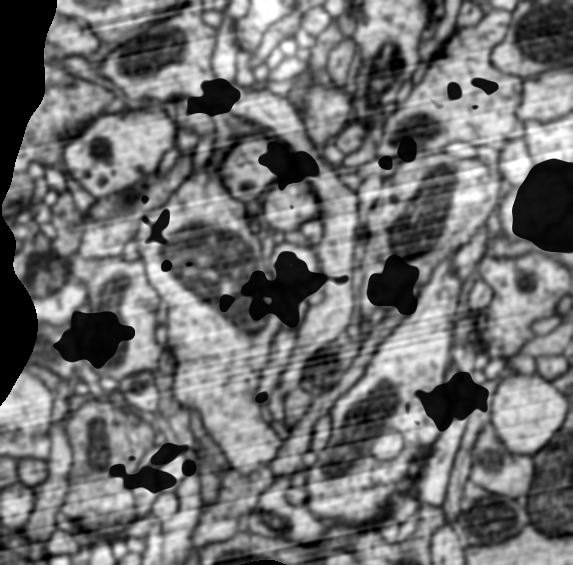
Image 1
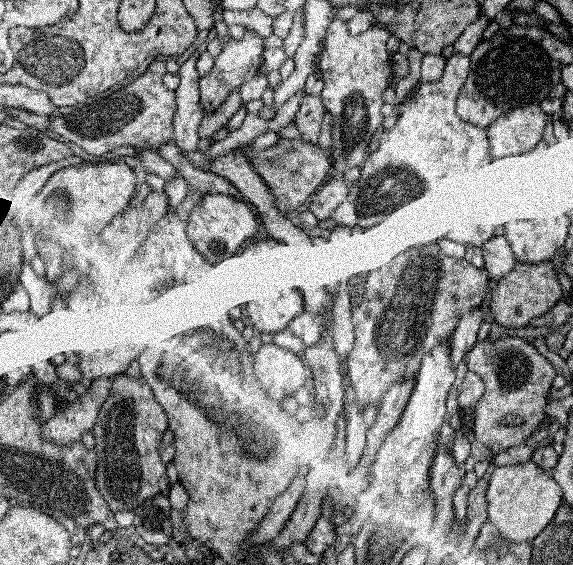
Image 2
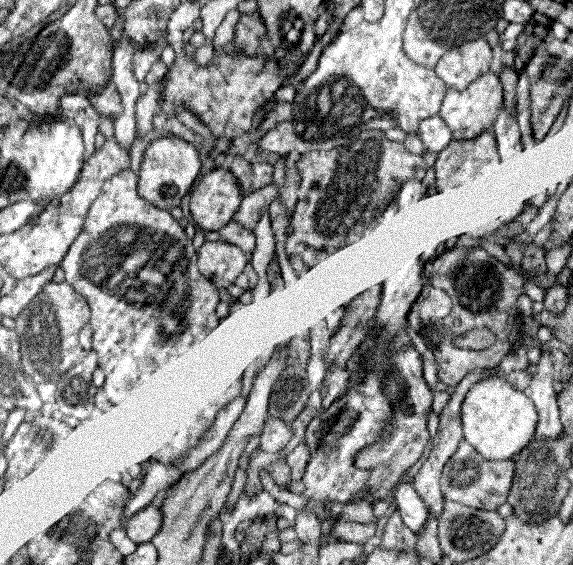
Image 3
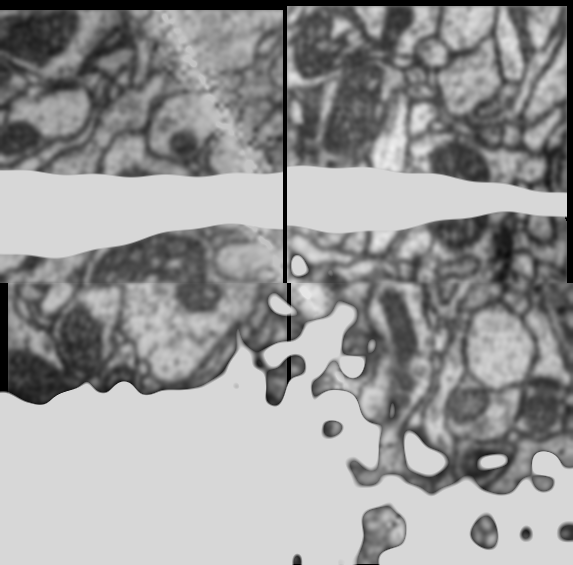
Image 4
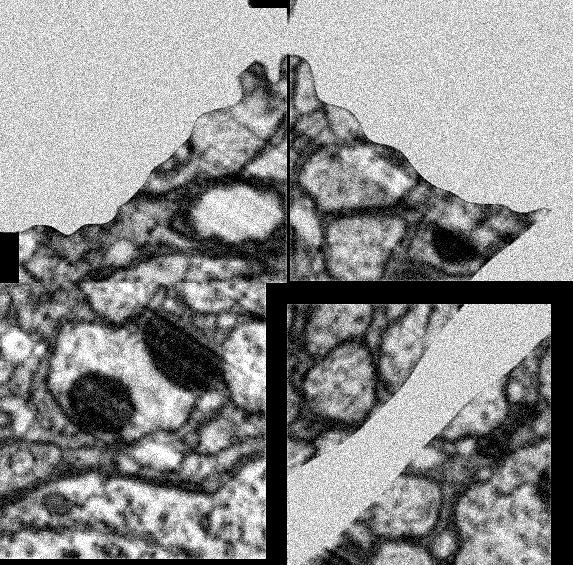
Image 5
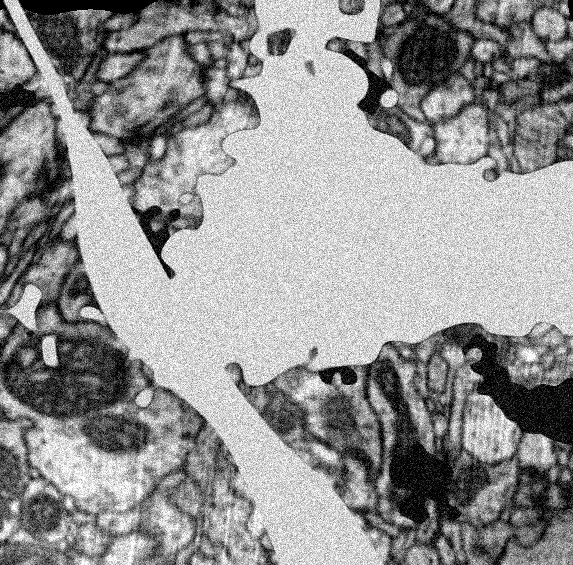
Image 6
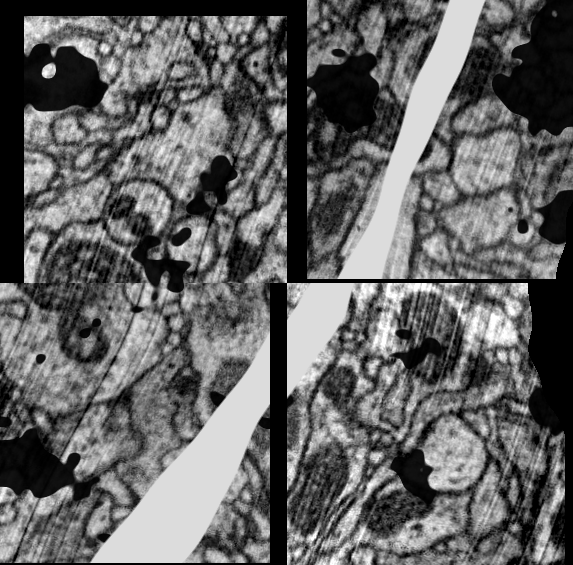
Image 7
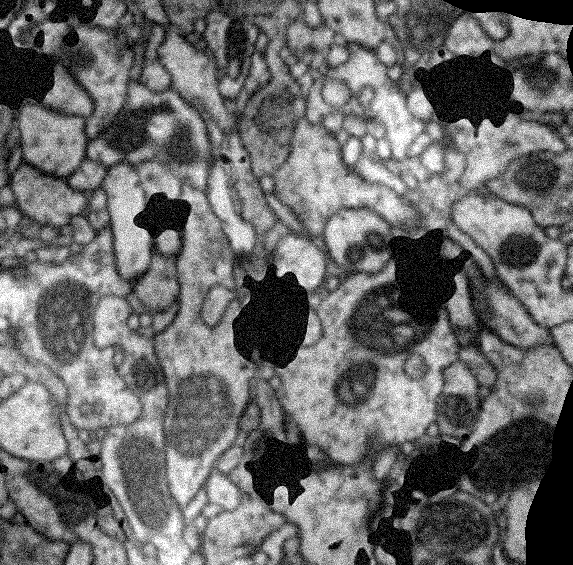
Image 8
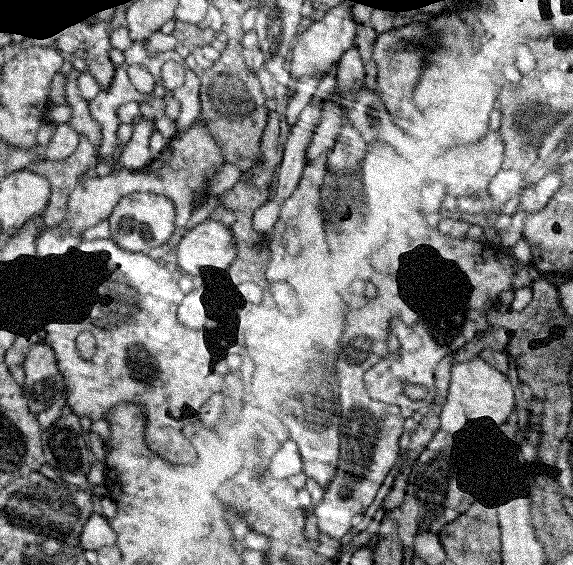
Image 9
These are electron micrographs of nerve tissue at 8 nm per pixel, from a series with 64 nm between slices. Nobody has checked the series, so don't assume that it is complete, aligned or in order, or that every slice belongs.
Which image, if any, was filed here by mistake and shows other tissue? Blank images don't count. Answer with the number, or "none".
5

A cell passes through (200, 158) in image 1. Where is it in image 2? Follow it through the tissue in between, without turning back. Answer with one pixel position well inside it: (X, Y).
(176, 188)

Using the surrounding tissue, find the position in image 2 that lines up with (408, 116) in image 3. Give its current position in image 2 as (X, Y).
(473, 234)

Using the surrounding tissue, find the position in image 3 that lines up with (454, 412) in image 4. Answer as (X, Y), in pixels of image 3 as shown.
(449, 479)

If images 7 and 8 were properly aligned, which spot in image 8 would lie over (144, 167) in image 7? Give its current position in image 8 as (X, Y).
(359, 196)

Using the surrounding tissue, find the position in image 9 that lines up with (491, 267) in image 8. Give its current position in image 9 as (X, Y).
(10, 245)

